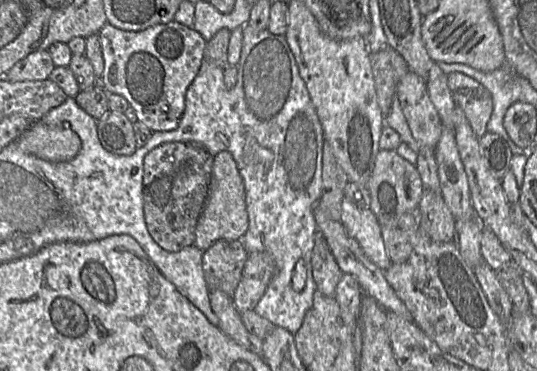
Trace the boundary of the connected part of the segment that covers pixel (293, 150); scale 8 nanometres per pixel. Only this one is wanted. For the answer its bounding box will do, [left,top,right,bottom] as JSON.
[146,24,324,237]

